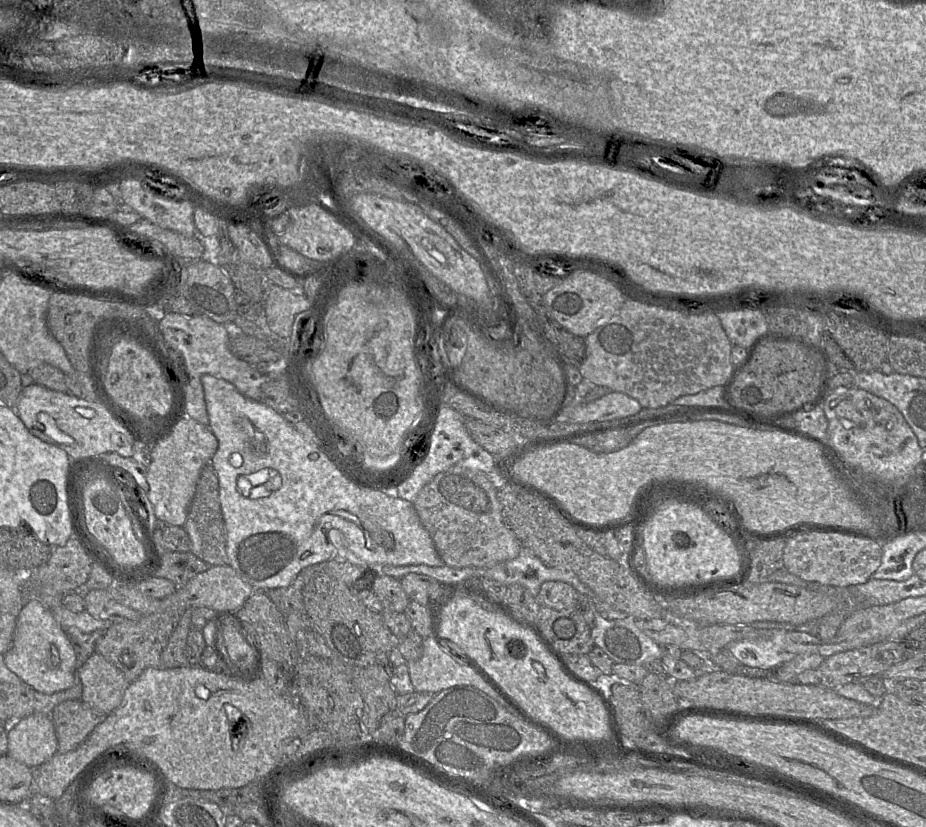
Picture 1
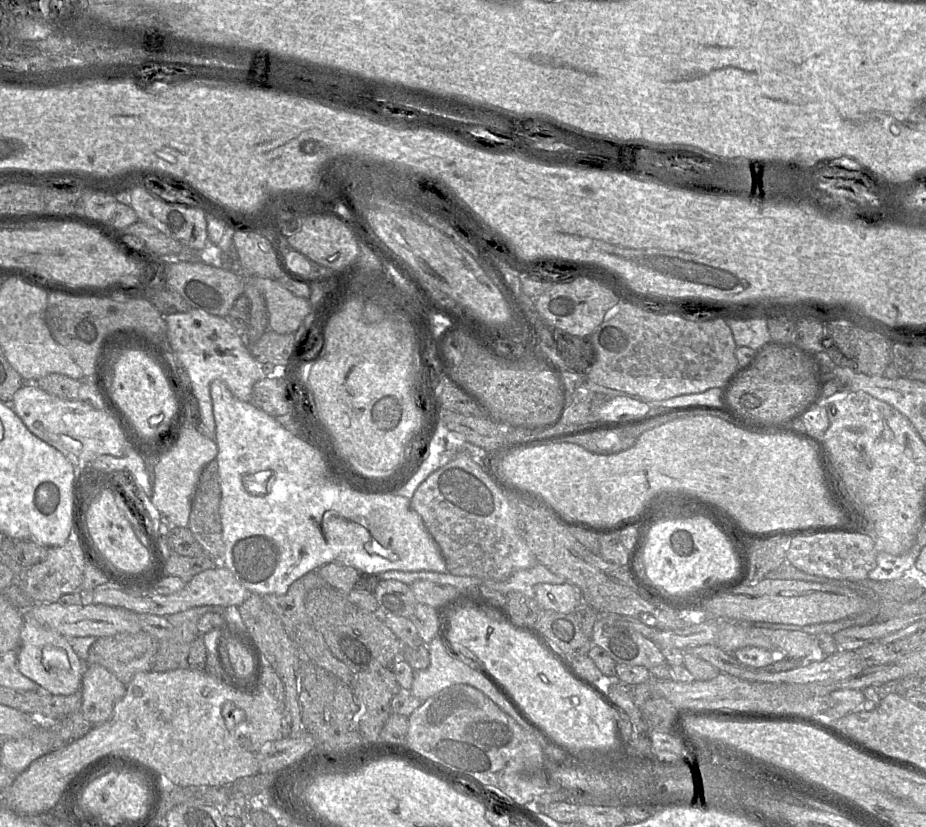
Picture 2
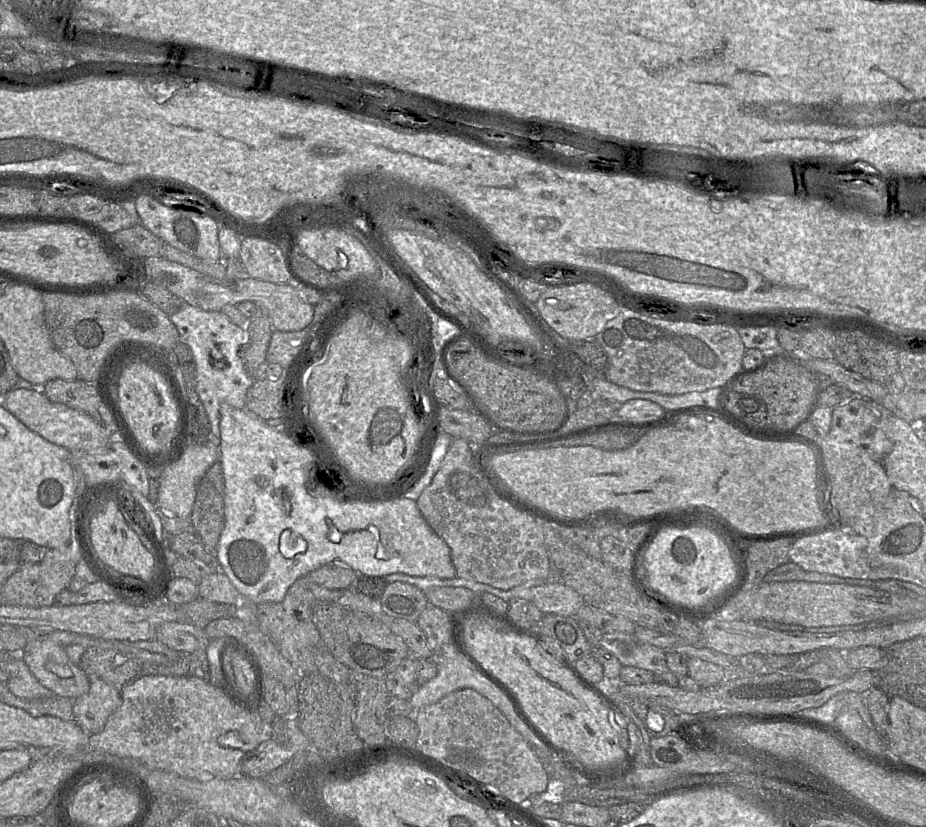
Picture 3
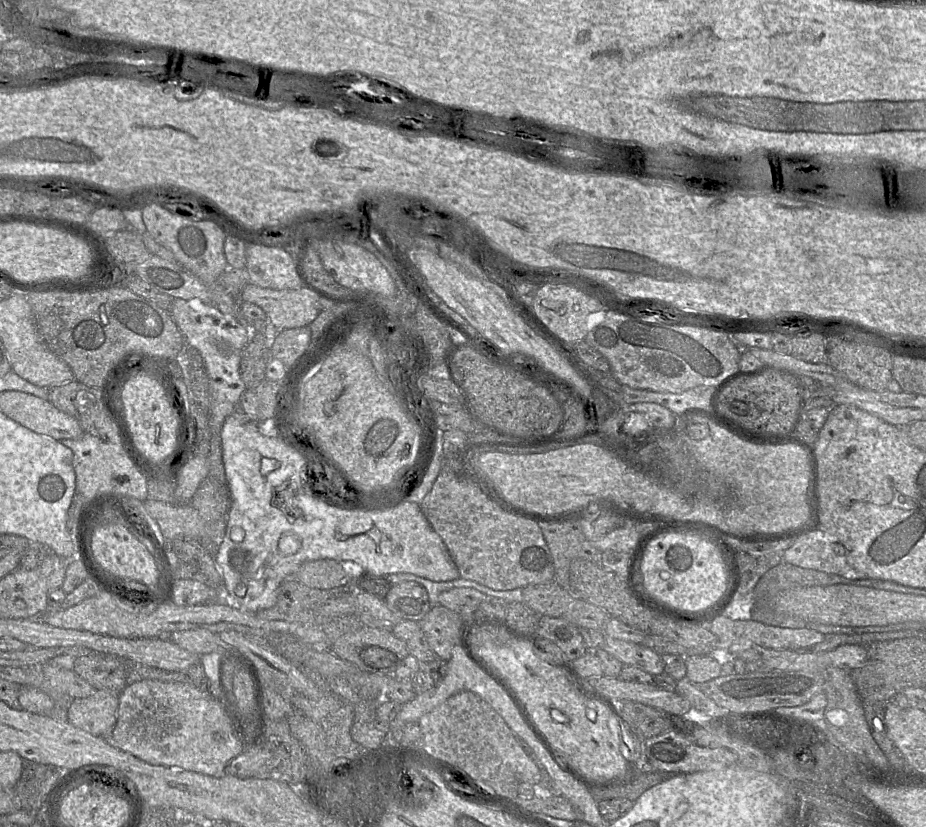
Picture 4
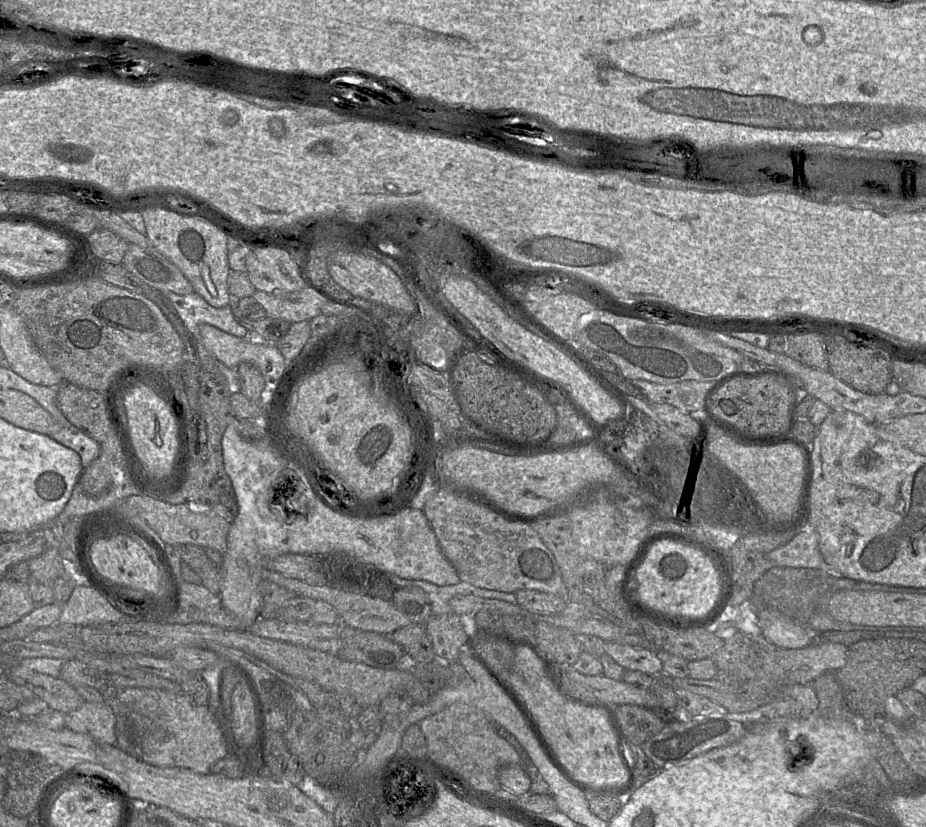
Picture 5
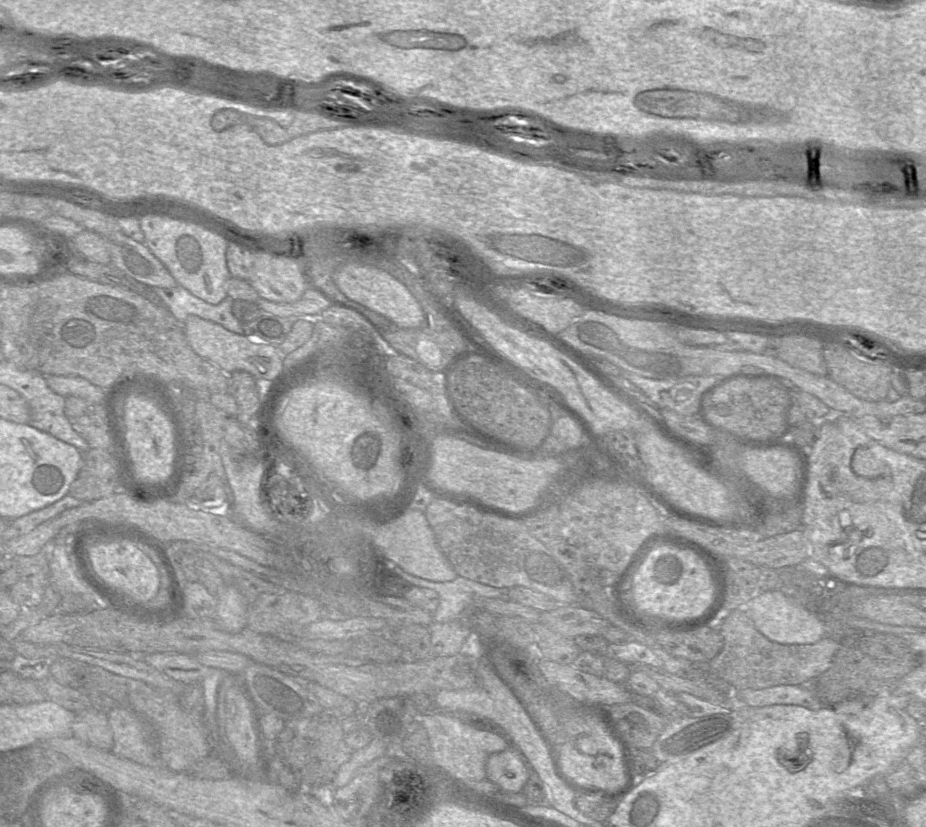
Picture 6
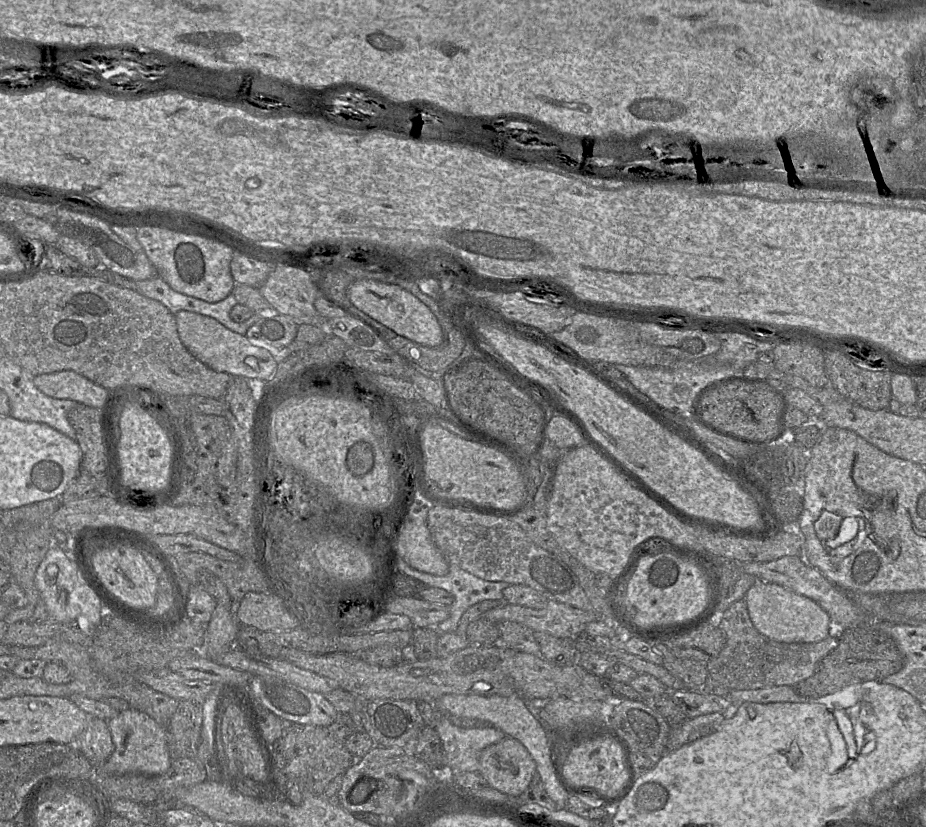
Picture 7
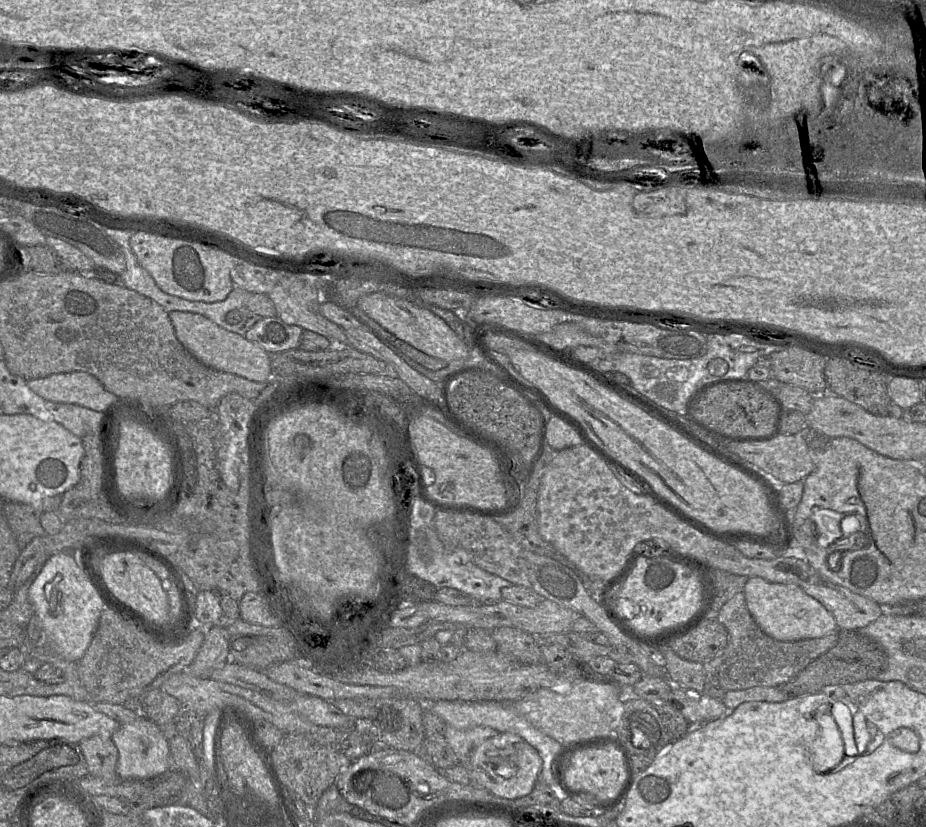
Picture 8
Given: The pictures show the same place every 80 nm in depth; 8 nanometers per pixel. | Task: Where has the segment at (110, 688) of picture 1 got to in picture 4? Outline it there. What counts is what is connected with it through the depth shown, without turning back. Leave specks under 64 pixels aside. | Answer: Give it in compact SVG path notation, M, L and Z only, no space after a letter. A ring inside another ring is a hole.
M96 689L86 698L71 700L68 704L68 722L95 736L109 736L117 721L120 693Z

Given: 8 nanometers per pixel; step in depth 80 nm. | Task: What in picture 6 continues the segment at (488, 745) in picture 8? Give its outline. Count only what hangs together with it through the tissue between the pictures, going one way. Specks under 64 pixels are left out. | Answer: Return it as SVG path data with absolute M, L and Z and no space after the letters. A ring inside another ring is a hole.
M510 746L502 752L491 754L486 761L487 779L506 792L521 792L529 779L525 757Z

